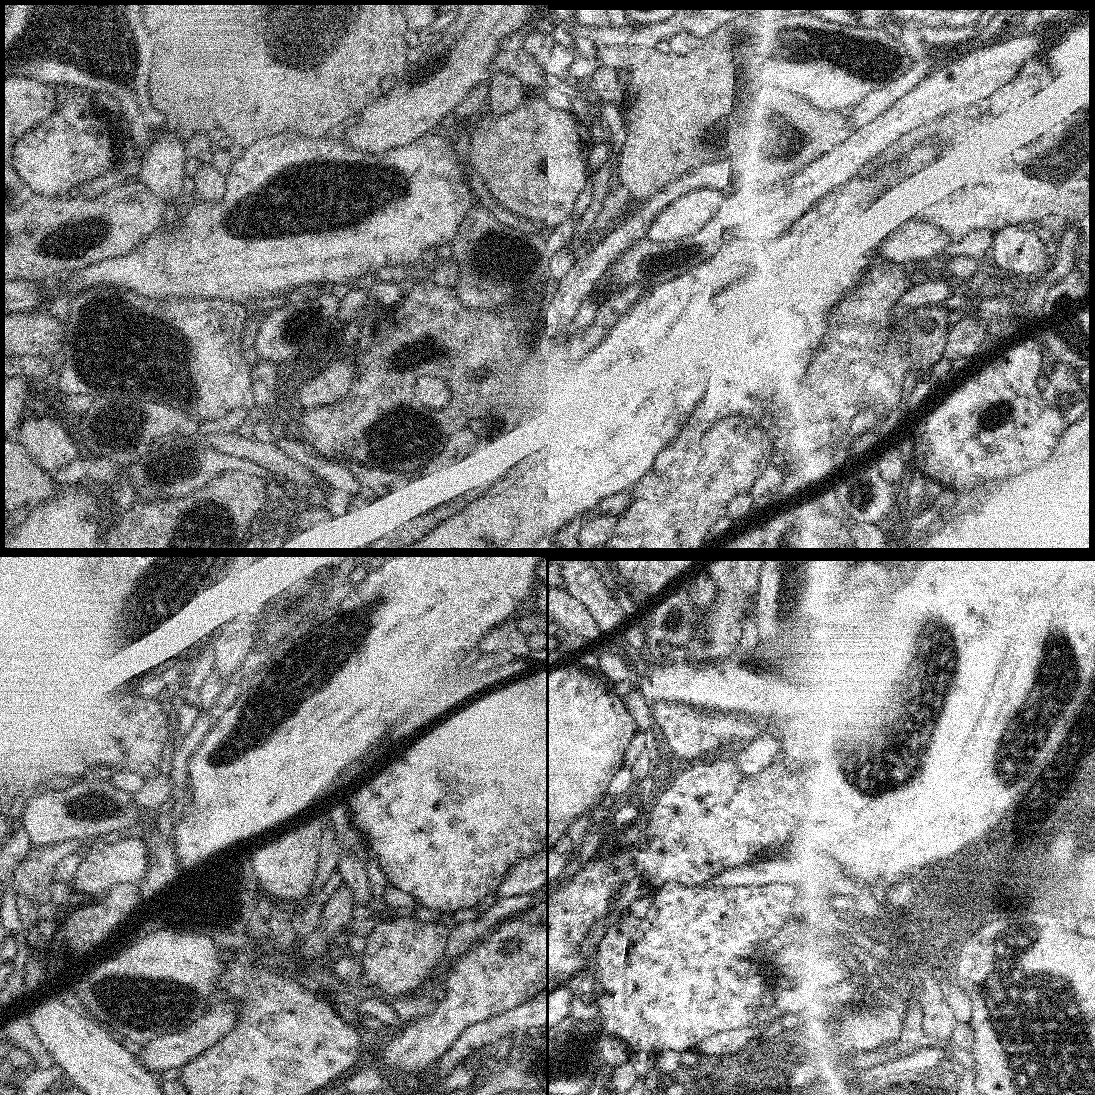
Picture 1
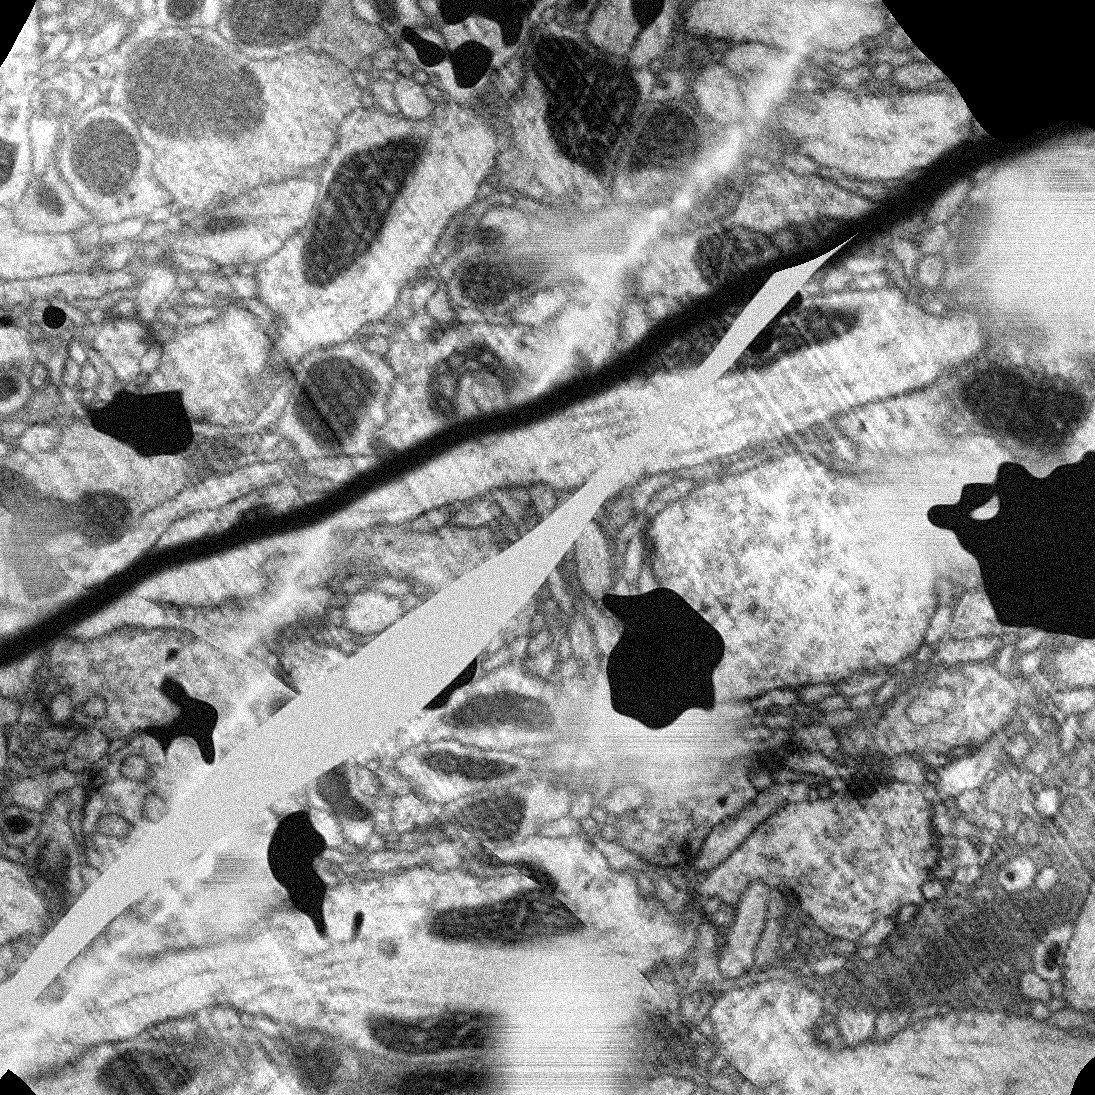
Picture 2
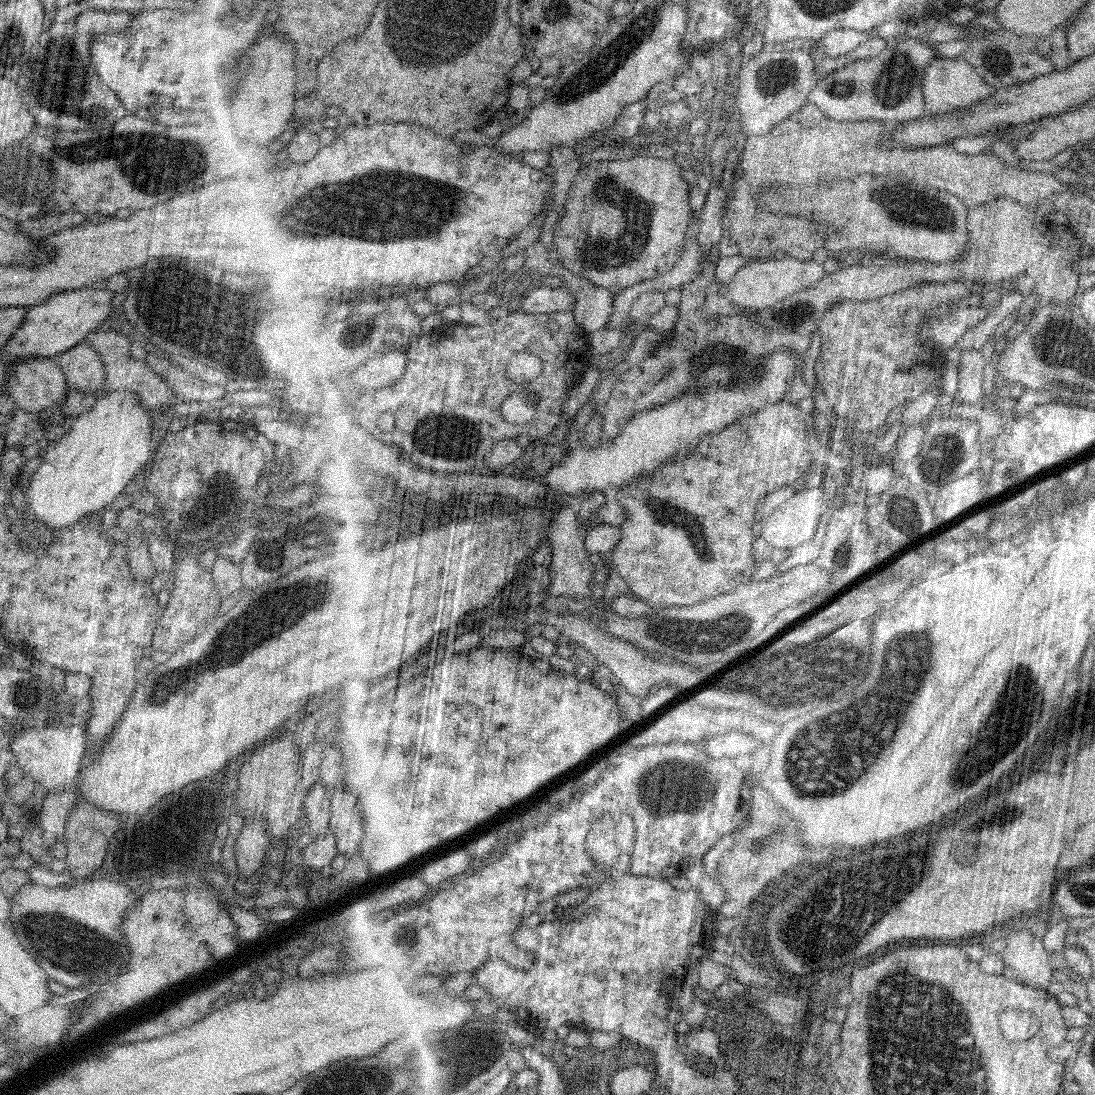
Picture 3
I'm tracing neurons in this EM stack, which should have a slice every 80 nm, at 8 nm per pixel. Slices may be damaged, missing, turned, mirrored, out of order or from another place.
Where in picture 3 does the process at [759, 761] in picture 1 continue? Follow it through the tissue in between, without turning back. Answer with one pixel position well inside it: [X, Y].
[729, 745]

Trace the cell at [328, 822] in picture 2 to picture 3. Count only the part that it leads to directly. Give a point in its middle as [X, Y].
[956, 500]

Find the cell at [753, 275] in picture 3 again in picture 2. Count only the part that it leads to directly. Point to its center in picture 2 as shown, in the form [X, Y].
[180, 535]

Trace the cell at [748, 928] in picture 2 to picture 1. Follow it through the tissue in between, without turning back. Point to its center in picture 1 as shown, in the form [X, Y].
[829, 970]

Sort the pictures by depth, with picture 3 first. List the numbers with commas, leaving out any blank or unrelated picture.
3, 1, 2

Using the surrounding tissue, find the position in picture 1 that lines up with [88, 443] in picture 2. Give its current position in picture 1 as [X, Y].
[658, 89]

